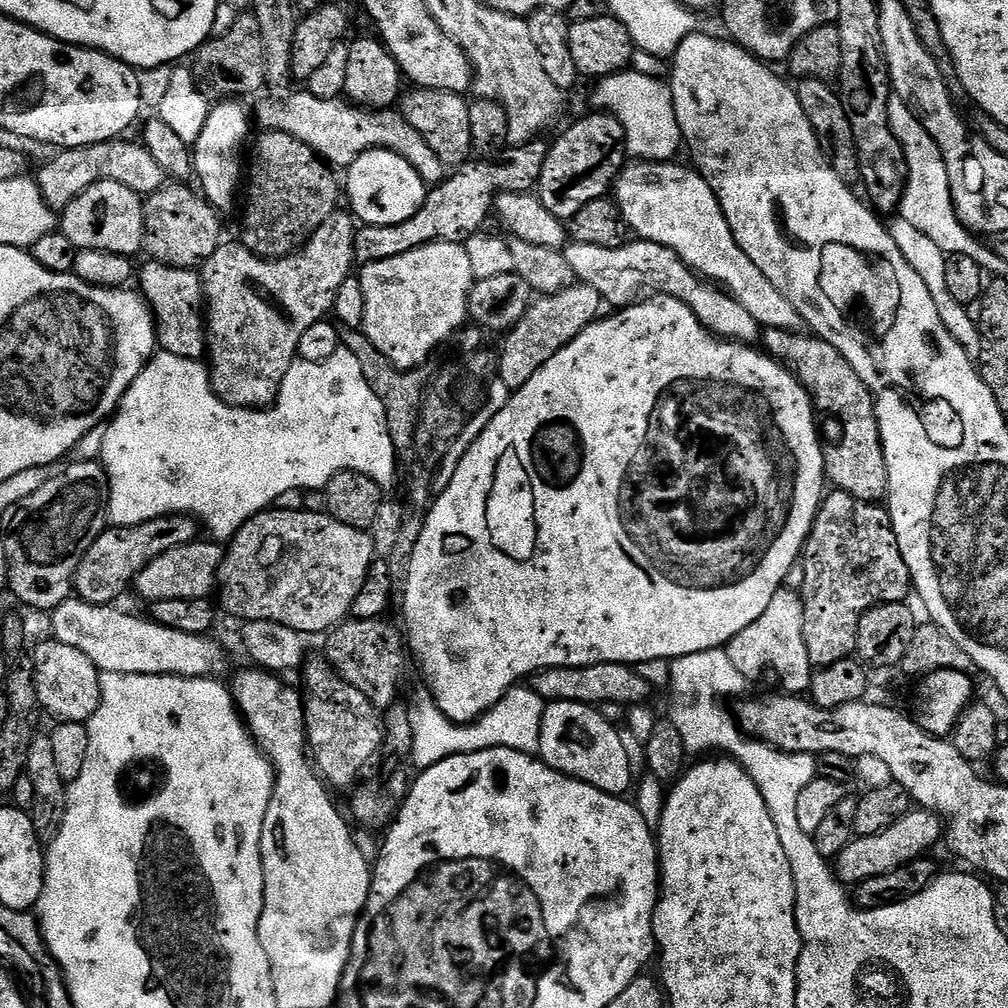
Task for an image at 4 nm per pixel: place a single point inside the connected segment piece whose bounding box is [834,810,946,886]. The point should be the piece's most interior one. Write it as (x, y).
(910, 839)

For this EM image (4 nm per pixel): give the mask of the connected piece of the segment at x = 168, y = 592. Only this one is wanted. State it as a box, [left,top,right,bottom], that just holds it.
[134,538,225,602]

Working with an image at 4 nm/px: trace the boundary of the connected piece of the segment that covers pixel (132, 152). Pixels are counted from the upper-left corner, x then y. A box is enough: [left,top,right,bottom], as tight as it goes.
[36,138,166,212]

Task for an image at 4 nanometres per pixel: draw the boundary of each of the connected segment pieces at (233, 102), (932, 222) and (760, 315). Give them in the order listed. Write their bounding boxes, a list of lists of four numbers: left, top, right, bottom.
[[192,98,250,214],[888,94,982,256],[614,162,802,332]]

